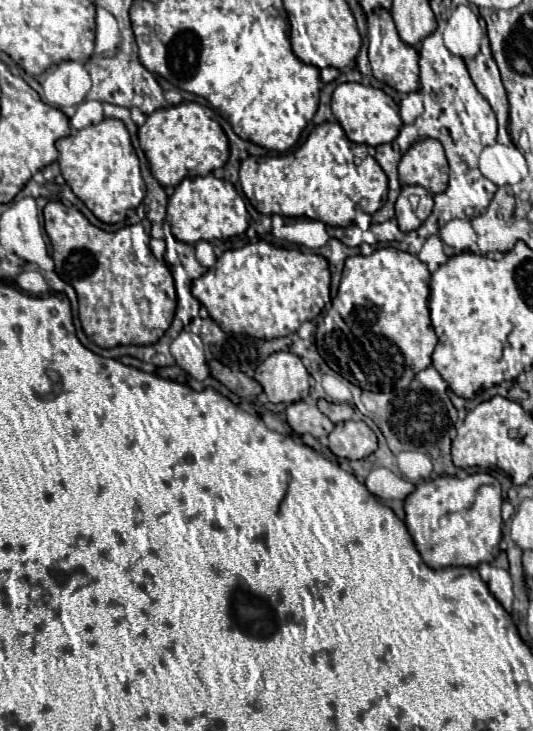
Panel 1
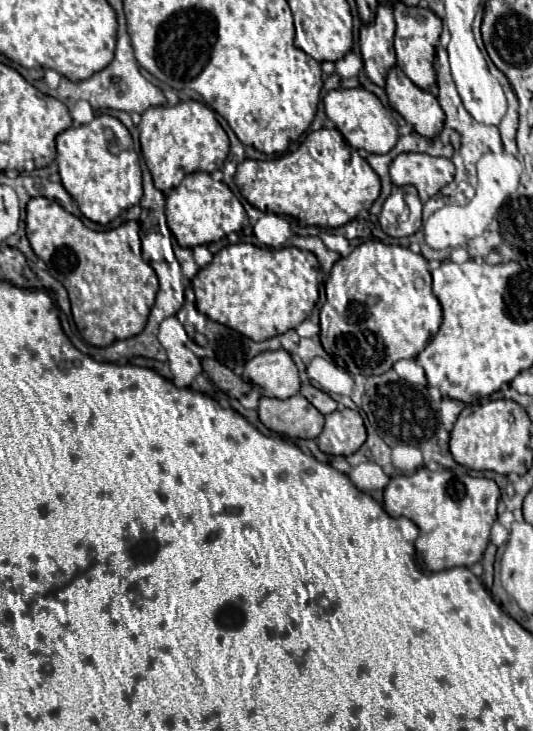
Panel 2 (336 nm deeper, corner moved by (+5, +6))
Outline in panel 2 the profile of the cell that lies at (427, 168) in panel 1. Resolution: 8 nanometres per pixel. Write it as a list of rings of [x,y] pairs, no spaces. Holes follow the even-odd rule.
[[[401,153],[389,167],[393,185],[413,185],[421,201],[437,195],[453,181],[455,165],[447,157],[431,157],[425,153]]]

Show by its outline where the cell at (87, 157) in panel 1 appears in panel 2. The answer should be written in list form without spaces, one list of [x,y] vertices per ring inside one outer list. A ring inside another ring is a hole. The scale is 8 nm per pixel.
[[[97,115],[87,125],[73,125],[63,131],[57,137],[57,165],[63,187],[93,223],[107,225],[143,197],[139,154],[133,149],[127,127],[111,115]]]

